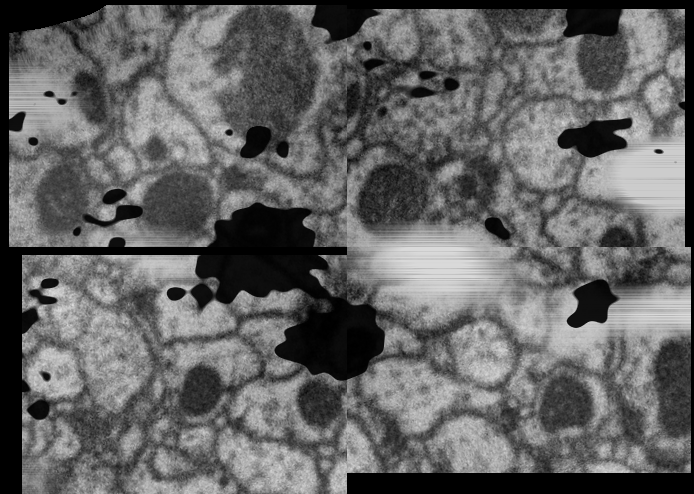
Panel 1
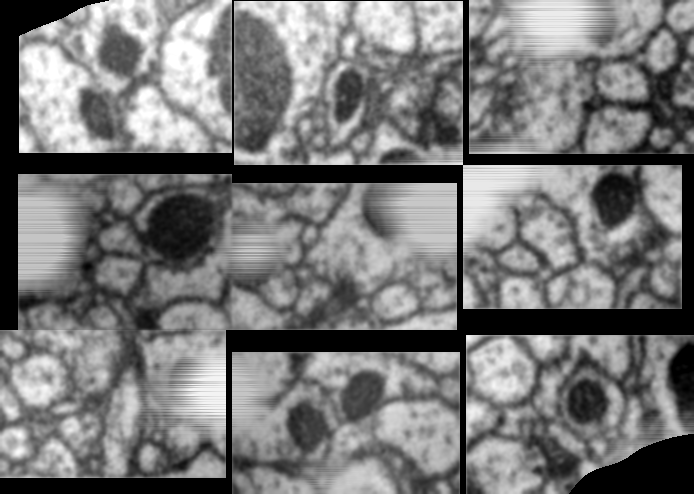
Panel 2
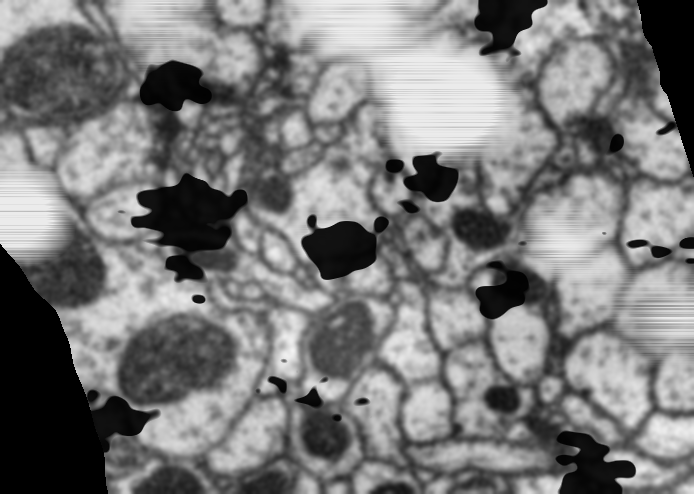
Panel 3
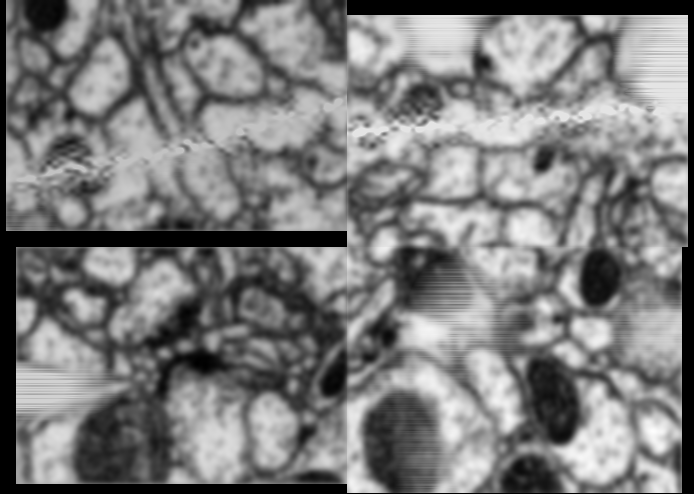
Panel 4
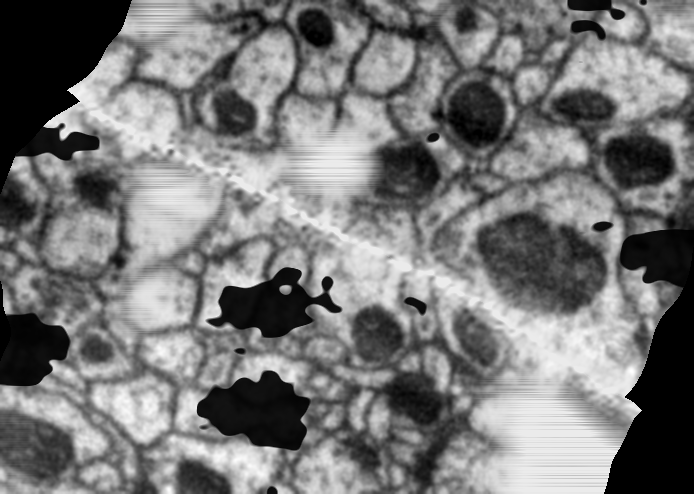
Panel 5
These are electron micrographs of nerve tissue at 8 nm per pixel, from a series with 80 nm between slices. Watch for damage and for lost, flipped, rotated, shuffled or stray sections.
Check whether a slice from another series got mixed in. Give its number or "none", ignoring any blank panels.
none

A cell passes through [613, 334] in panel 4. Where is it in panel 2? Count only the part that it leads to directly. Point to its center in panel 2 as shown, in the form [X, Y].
[119, 236]

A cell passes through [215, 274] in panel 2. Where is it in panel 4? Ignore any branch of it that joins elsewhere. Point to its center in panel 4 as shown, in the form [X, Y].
[509, 272]

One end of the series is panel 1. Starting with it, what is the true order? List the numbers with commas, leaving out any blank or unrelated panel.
1, 2, 5, 3, 4

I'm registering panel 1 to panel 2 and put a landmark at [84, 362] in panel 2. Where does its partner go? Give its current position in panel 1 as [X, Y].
[101, 364]

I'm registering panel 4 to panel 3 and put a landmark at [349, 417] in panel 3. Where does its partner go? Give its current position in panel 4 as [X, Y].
[509, 294]

